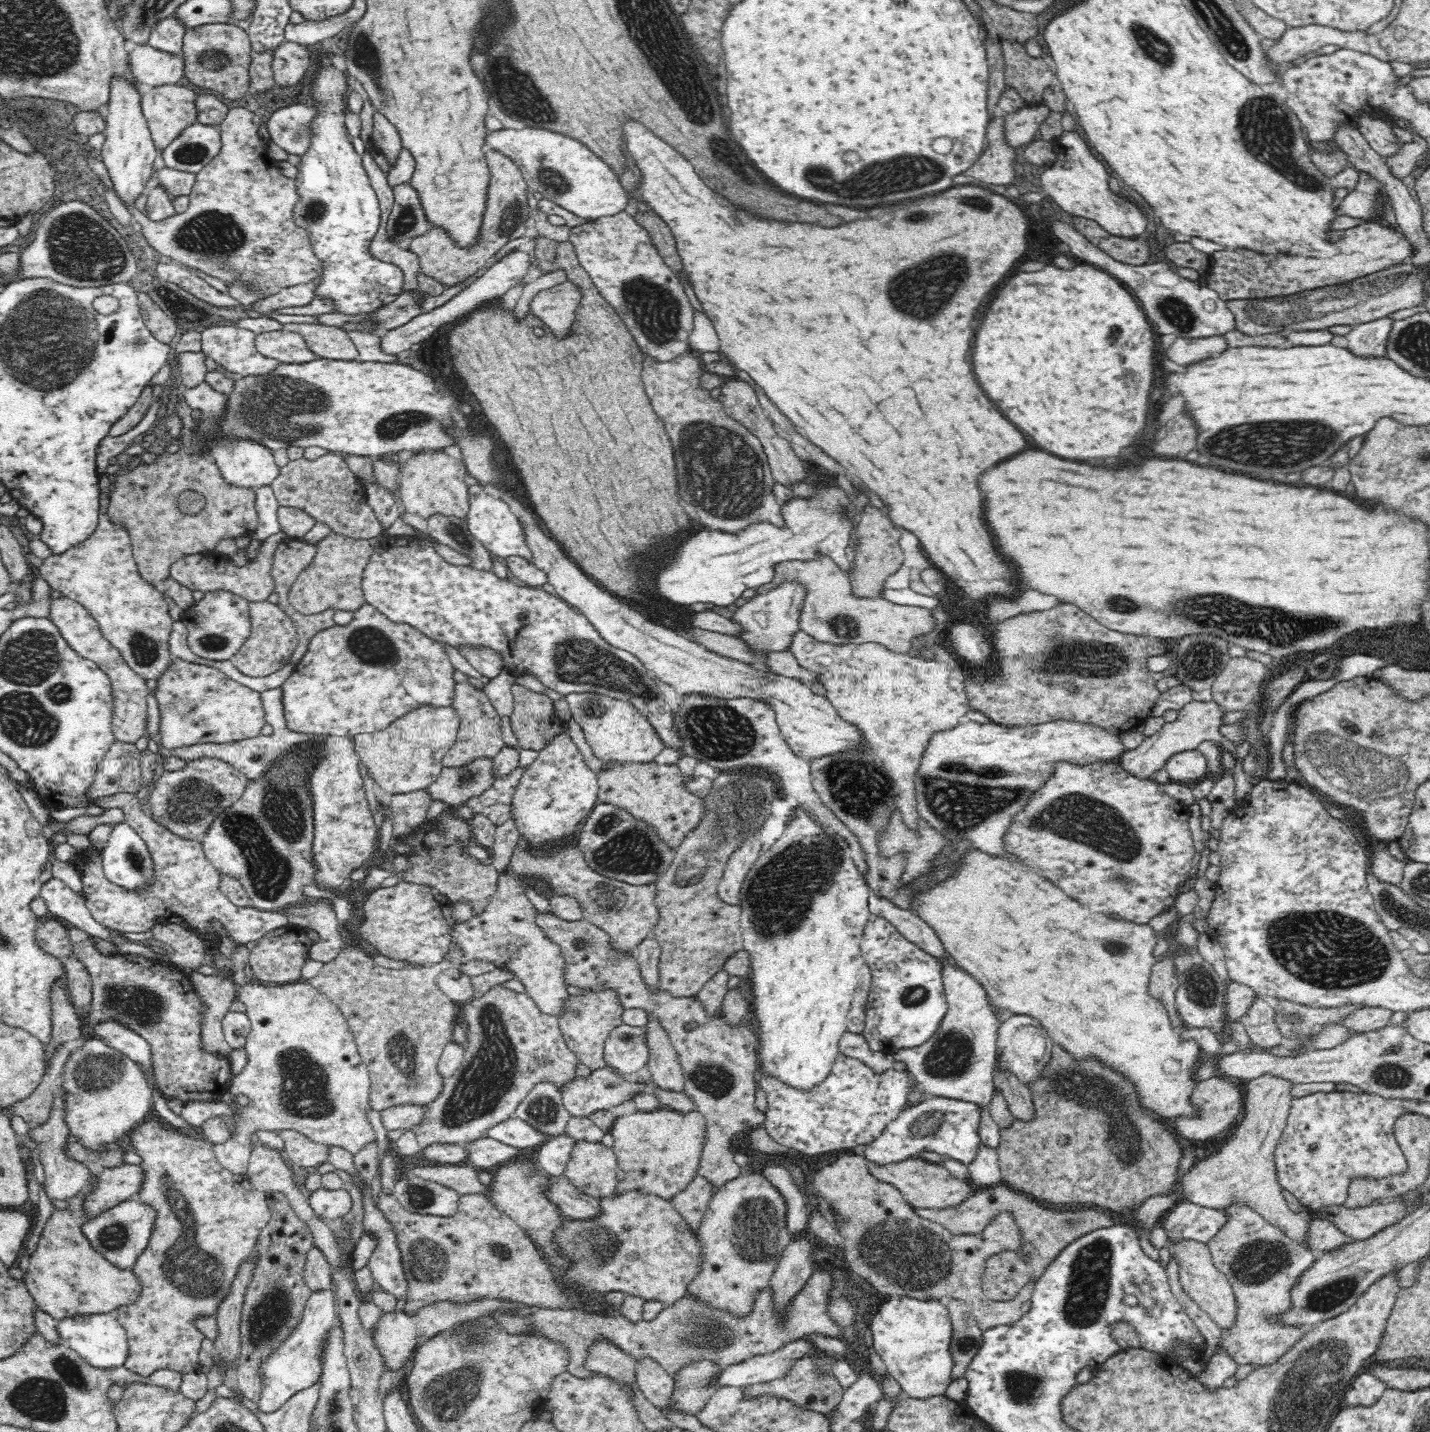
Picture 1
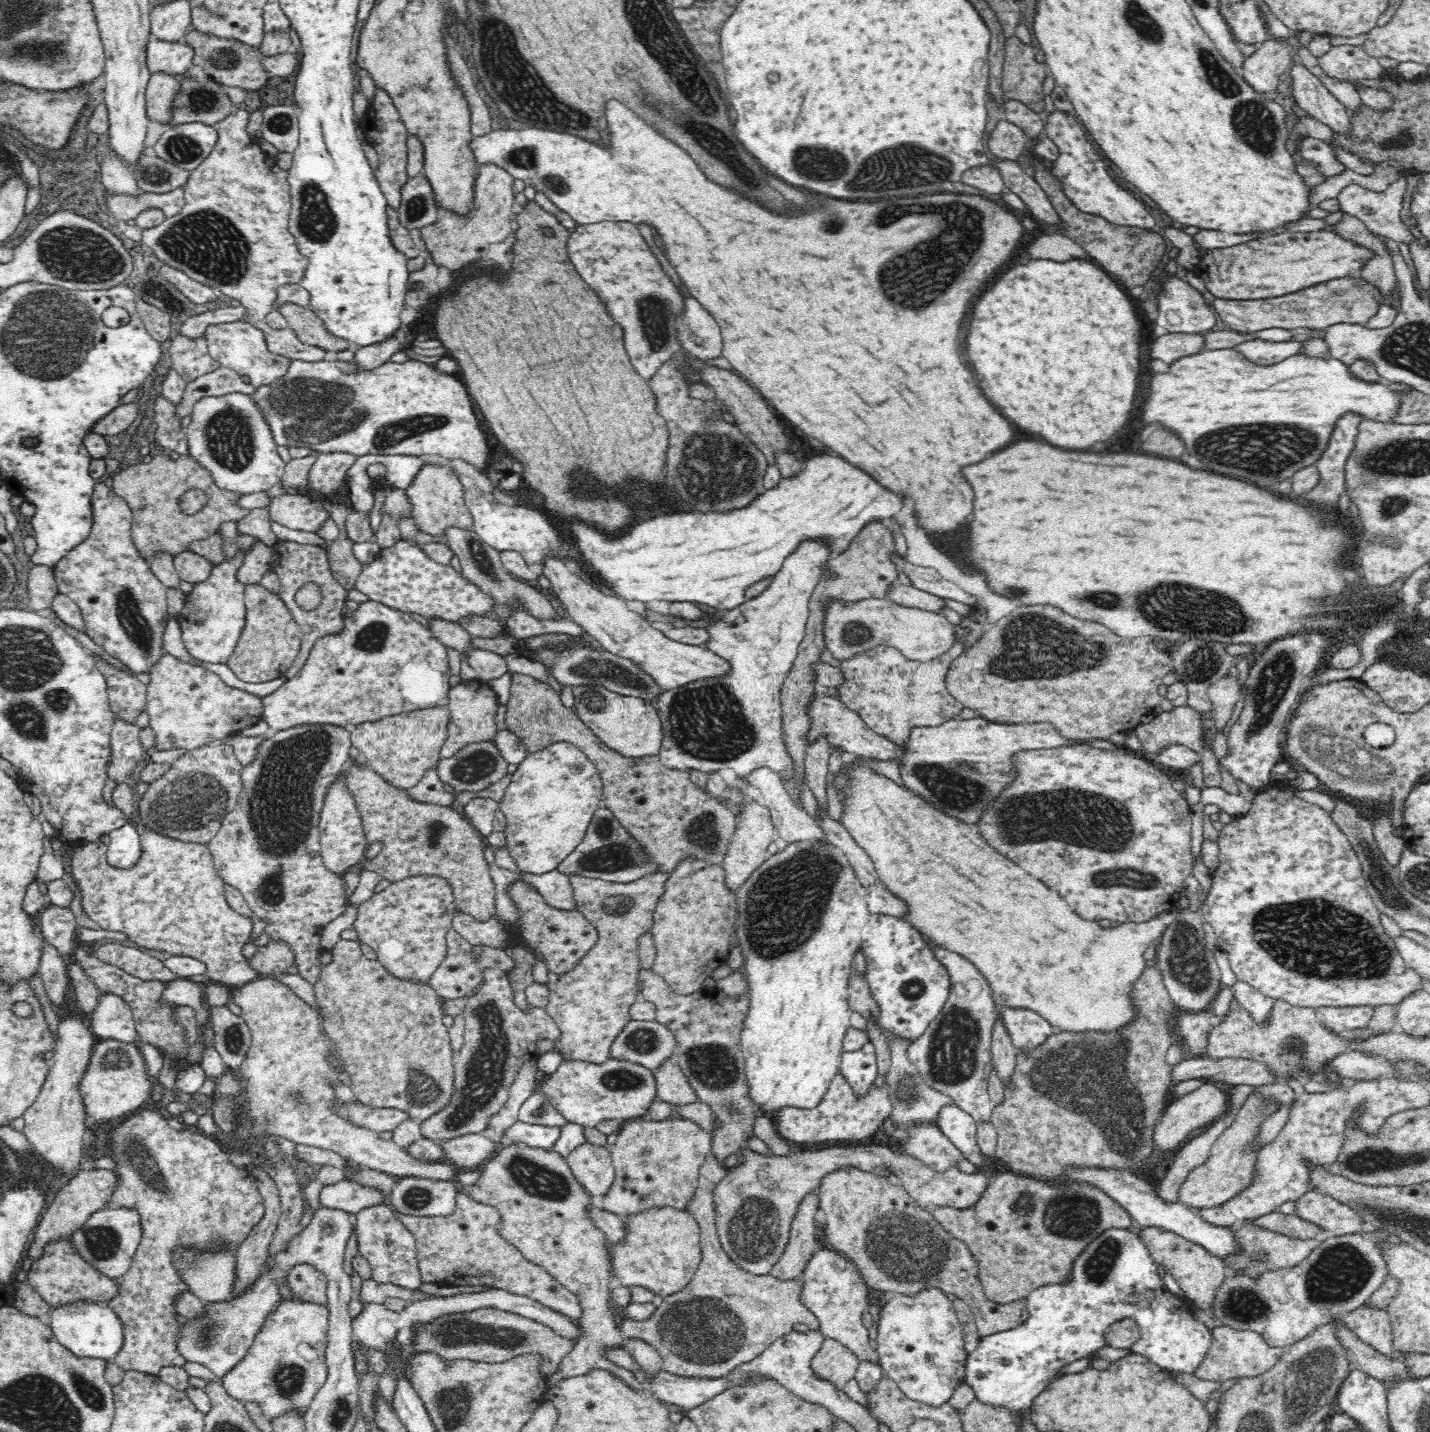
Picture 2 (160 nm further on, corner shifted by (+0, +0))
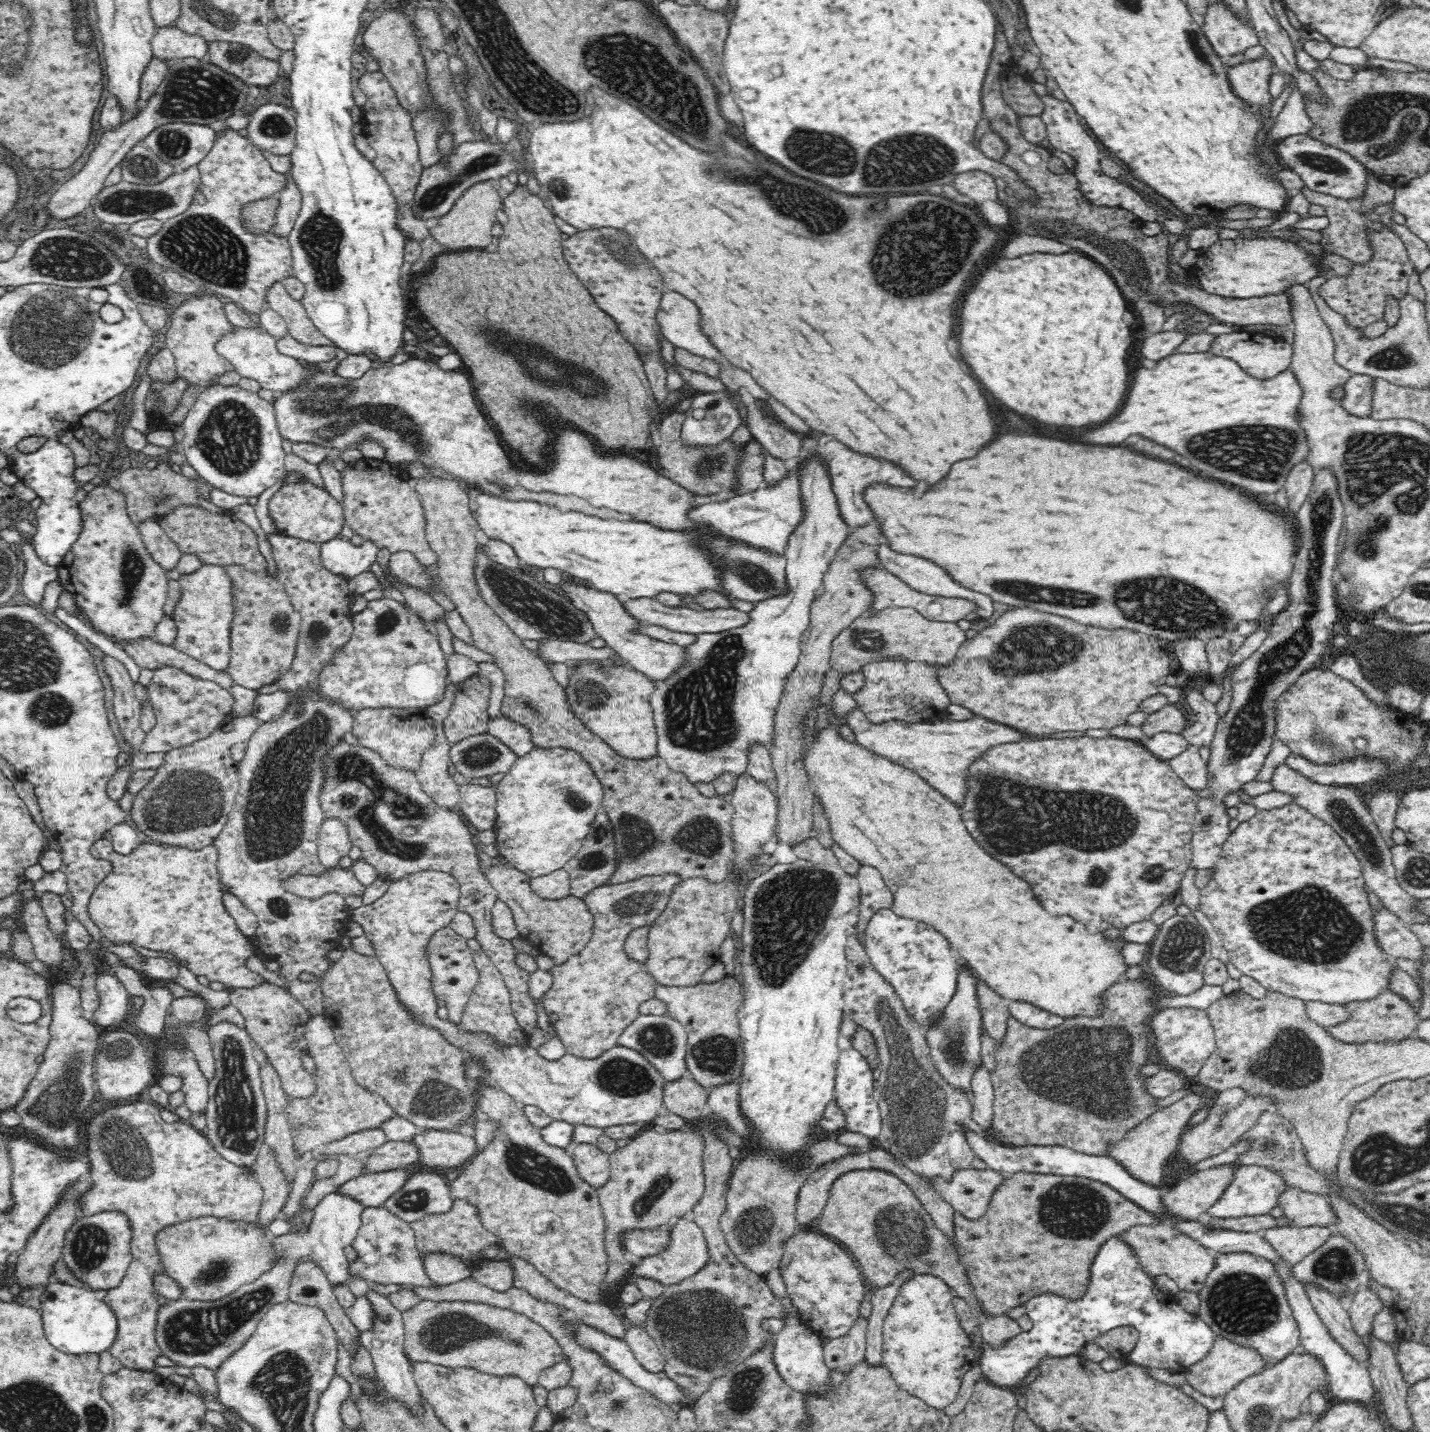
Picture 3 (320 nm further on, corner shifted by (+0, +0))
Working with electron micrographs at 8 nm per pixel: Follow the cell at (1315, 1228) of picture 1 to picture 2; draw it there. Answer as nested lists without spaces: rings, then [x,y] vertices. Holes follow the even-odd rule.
[[[1273,1211],[1264,1216],[1250,1220],[1253,1226],[1258,1226],[1264,1230],[1270,1230],[1288,1237],[1296,1239],[1314,1239],[1321,1229],[1298,1215],[1283,1214]]]

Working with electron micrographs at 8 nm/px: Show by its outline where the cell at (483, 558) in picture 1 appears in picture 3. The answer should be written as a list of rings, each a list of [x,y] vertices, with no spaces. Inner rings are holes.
[[[480,546],[477,552],[476,582],[484,600],[523,641],[546,639],[589,644],[599,637],[586,613],[578,610],[566,593],[528,575],[523,568],[508,568],[490,560]]]

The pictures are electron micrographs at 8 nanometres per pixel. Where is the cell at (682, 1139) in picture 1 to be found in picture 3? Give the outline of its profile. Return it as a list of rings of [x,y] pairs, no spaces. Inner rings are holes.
[[[656,1127],[644,1129],[637,1137],[621,1144],[615,1153],[609,1155],[611,1164],[610,1178],[597,1188],[599,1203],[606,1223],[604,1247],[610,1258],[608,1271],[602,1280],[603,1297],[605,1293],[614,1292],[614,1288],[631,1274],[634,1264],[624,1258],[624,1236],[628,1231],[656,1230],[660,1226],[669,1225],[680,1217],[688,1217],[690,1211],[698,1204],[705,1191],[703,1173],[704,1140],[700,1132],[691,1130],[662,1131]]]

